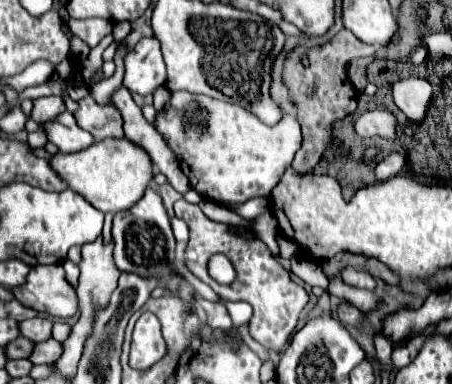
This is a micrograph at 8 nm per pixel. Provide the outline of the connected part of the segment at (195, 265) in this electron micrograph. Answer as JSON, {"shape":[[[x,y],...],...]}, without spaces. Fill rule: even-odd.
{"shape":[[[179,199],[175,203],[175,215],[179,219],[183,219],[189,229],[191,229],[191,239],[189,245],[185,249],[185,265],[187,269],[199,277],[203,283],[207,283],[221,299],[225,301],[247,301],[253,307],[253,317],[251,317],[251,325],[249,325],[249,335],[259,341],[261,345],[265,345],[269,351],[279,353],[289,335],[293,333],[299,313],[307,303],[307,293],[301,285],[293,283],[291,273],[285,271],[271,255],[271,251],[267,249],[267,245],[263,241],[257,239],[241,239],[237,237],[229,225],[225,223],[215,223],[211,219],[207,219],[203,215],[203,211],[199,209],[199,205],[191,205],[185,199]],[[215,253],[225,253],[237,271],[237,279],[231,285],[219,285],[215,283],[209,275],[207,275],[207,259]]]}

